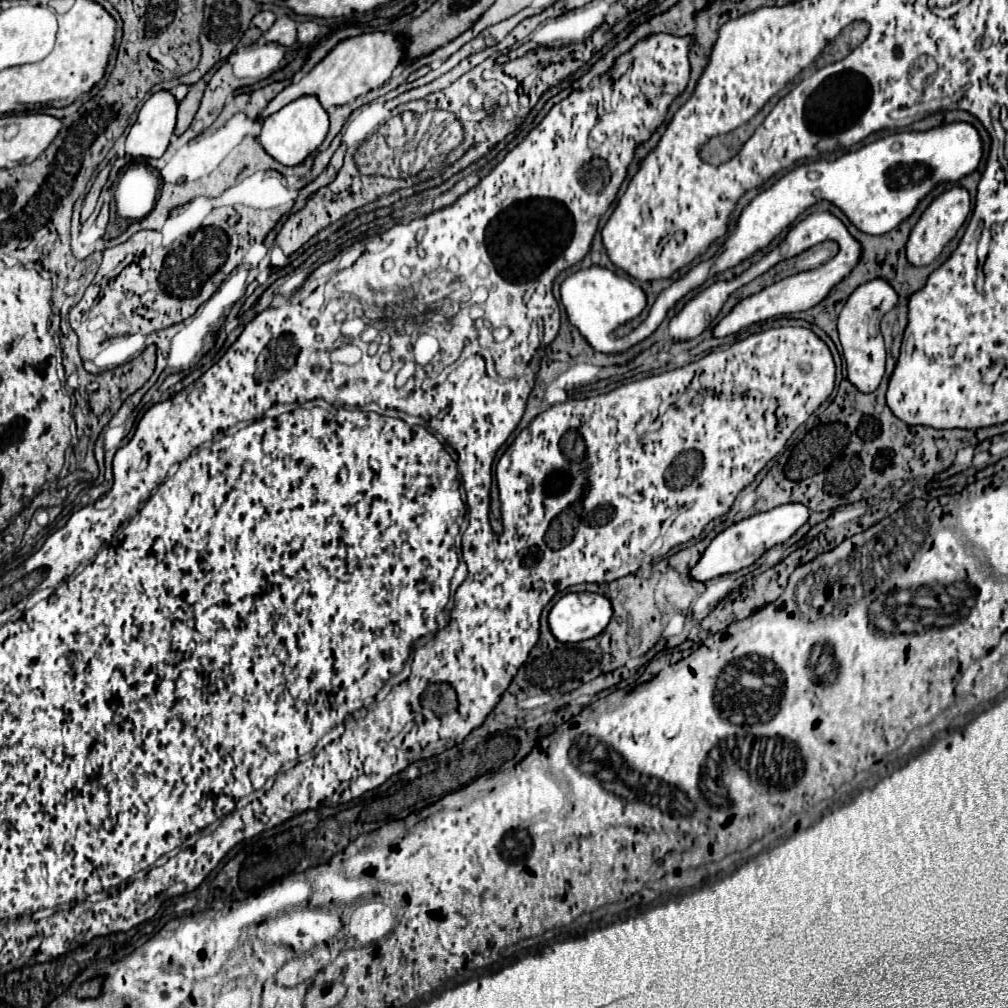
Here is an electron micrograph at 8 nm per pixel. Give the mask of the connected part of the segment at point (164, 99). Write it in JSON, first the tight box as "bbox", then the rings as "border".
{"bbox":[125,92,177,158],"border":[[[155,92],[139,110],[125,142],[131,158],[161,158],[173,136],[177,118],[177,102],[171,92]]]}

